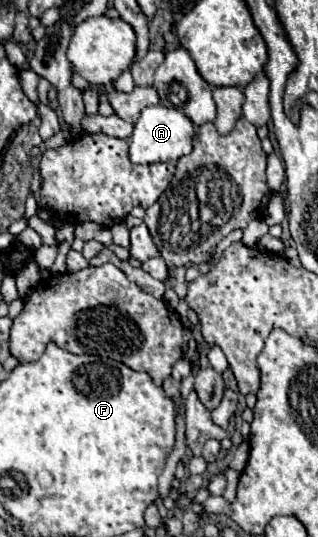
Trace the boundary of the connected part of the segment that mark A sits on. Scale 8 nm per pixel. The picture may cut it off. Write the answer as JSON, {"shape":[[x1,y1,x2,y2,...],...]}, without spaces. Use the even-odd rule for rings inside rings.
{"shape":[[162,104,148,106,140,112,140,118,134,124,130,136,130,160,134,164,152,164,152,162,176,162,180,156,192,150,194,126,188,116,176,108,166,108]]}

